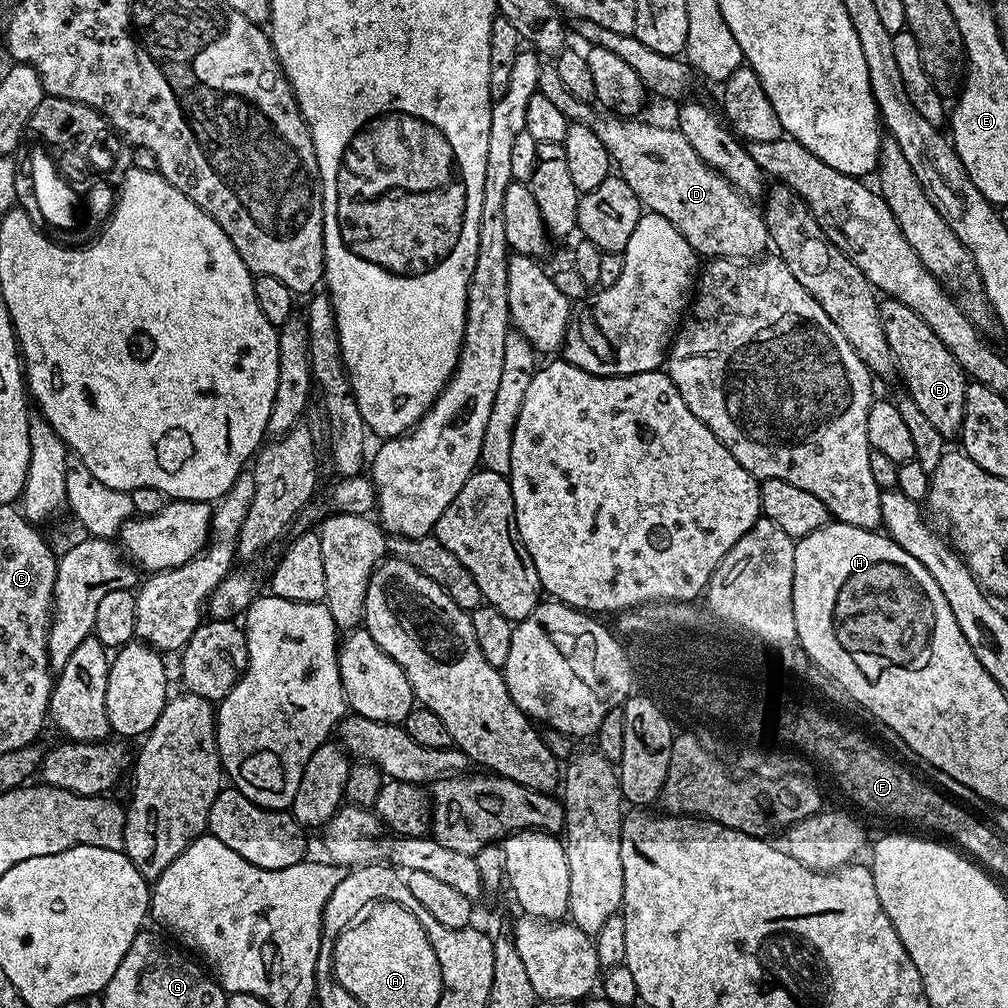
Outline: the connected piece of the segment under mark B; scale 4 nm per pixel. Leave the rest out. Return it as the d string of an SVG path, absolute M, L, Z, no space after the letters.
M891 298L879 305L880 321L884 323L884 337L892 351L895 371L904 379L906 395L914 399L924 417L938 433L945 438L956 438L960 435L962 414L966 406L966 390L969 381L964 375L962 366L942 346L942 338L930 330L930 326L910 306Z

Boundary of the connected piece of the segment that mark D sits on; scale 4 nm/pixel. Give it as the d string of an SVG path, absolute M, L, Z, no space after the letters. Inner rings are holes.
M608 118L612 120L591 121L591 126L602 138L602 146L612 155L615 171L634 190L641 205L651 215L661 216L690 242L700 258L756 258L769 247L768 227L759 211L751 208L749 197L741 196L735 186L722 174L694 154L694 146L675 127L663 128L660 124L643 124L640 118Z

